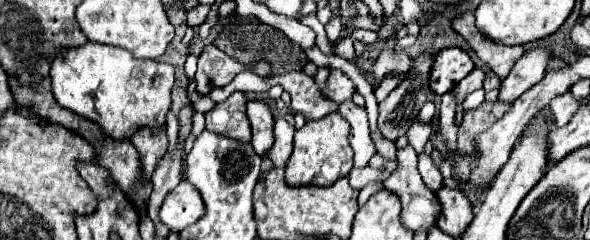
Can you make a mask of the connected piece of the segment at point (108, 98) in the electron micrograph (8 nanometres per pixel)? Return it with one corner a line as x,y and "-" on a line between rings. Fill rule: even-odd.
86,42
78,48
62,48
62,52
58,52
50,66
50,80
58,106
96,122
112,138
130,138
142,126
162,128
166,124
166,112
172,104
170,90
174,84
174,66
158,60
138,60
116,46

